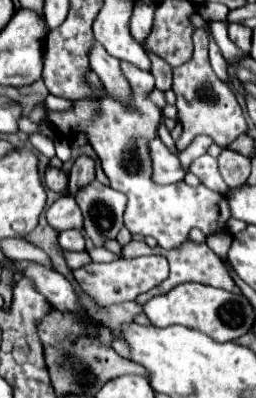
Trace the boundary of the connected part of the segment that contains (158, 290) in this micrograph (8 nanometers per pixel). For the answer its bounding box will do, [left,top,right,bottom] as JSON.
[122,241,240,303]

